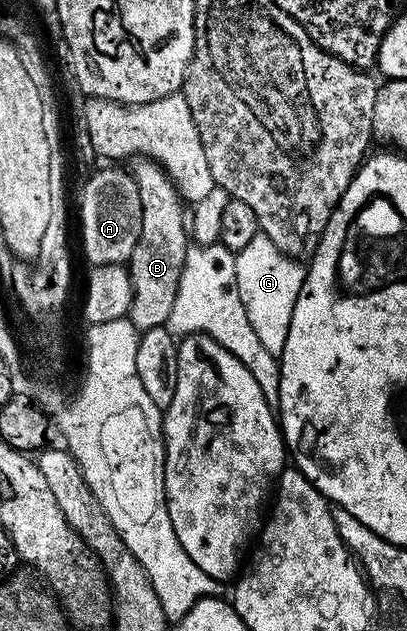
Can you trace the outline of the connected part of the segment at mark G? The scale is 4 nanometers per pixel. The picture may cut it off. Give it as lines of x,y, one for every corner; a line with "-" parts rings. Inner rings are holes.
258,233
252,236
251,242
243,250
234,255
236,260
236,288
240,292
240,300
244,300
244,312
248,312
248,320
256,332
256,343
266,354
271,354
274,360
281,359
284,343
288,340
288,328
292,324
292,308
296,308
296,300
300,296
300,288
306,279
306,266
299,259
290,258
267,234

